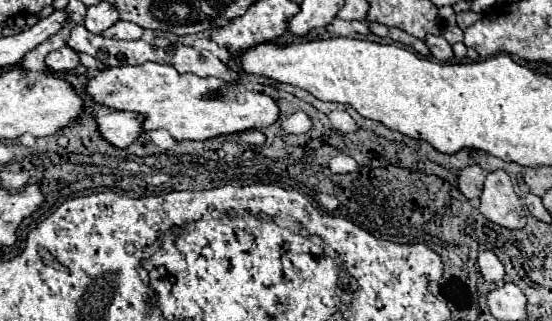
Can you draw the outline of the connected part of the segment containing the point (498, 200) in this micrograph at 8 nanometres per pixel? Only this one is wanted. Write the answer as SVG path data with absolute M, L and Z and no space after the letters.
M495 170L485 178L485 186L483 186L483 194L481 194L481 204L479 204L479 212L507 228L507 230L521 230L527 222L521 198L515 194L511 178L507 176L507 172L503 170Z

